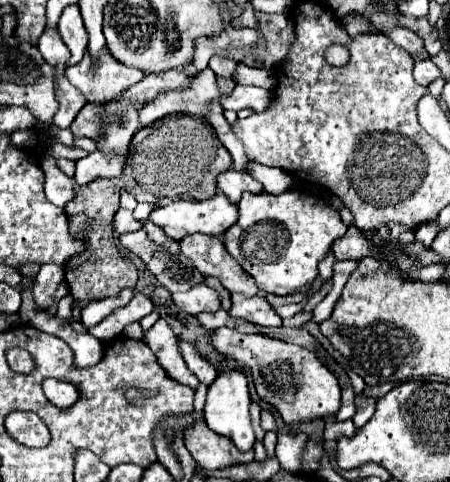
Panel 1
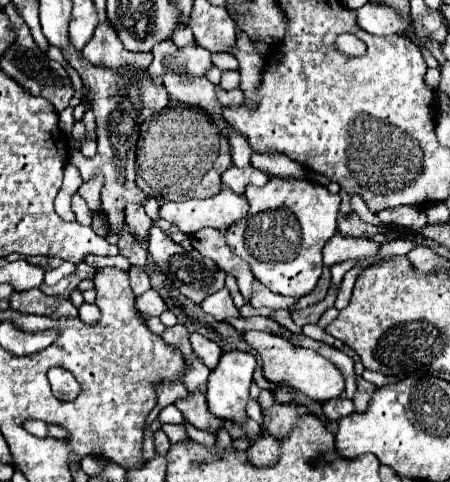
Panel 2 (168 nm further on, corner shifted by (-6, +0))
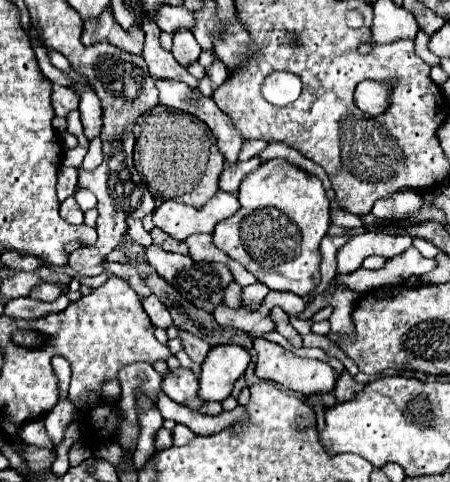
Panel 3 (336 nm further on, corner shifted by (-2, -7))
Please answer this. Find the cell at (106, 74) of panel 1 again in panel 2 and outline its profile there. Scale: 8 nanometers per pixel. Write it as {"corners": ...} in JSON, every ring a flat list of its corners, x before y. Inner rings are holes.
{"corners":[[109,21,99,23,91,41,83,47,83,59,91,61,93,65,107,65,115,71,121,69,123,63,137,63,141,69,147,69,153,61,153,53,131,53,123,47,117,37,117,31,109,25]]}

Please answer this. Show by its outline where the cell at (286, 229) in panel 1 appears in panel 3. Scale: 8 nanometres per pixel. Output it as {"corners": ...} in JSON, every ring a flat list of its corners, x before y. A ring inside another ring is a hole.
{"corners":[[269,160,249,174,239,186,241,210,229,220,215,226,213,242,233,260,241,262,259,282,275,292,293,292,297,296,309,296,319,286,319,244,331,226,329,198,319,178,301,172,285,160]]}

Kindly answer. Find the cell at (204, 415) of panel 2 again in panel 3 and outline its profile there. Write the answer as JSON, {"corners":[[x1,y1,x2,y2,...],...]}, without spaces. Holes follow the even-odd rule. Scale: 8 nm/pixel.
{"corners":[[179,368,175,372,169,372,163,378,163,392,177,404,185,404,187,408,199,412,199,408,203,406,203,400,199,400,199,382,197,376,187,370,187,368]]}

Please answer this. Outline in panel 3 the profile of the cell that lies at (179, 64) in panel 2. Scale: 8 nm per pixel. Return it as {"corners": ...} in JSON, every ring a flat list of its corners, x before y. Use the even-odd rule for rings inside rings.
{"corners":[[179,30,173,34,171,54,181,66,189,66,189,64,195,64,199,60,201,46,197,44,197,40,193,38,193,34,189,30]]}

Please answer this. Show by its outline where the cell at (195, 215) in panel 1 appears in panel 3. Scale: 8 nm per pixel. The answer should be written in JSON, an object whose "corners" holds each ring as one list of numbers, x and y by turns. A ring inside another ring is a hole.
{"corners":[[219,190,201,210,195,210,193,206,181,204,177,200,167,200,153,212,153,222,171,238,187,240,187,236,199,232,211,234,215,230,215,224,233,216,237,210,237,196]]}

